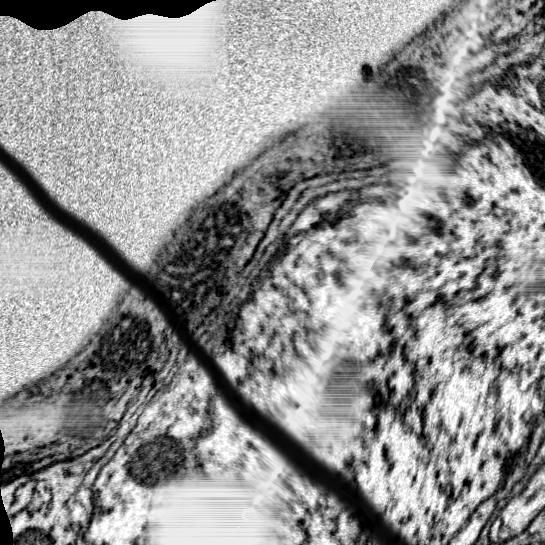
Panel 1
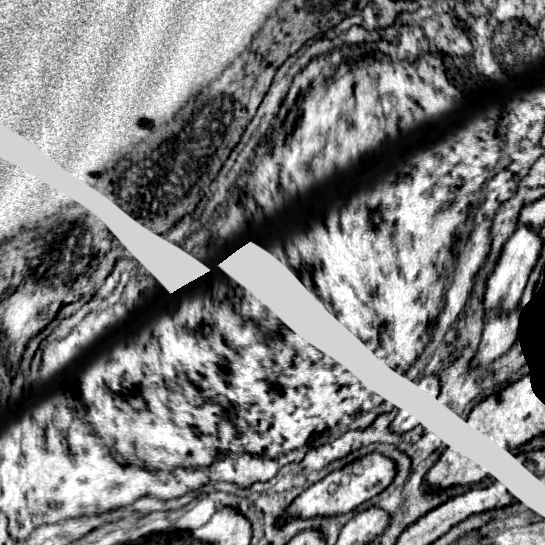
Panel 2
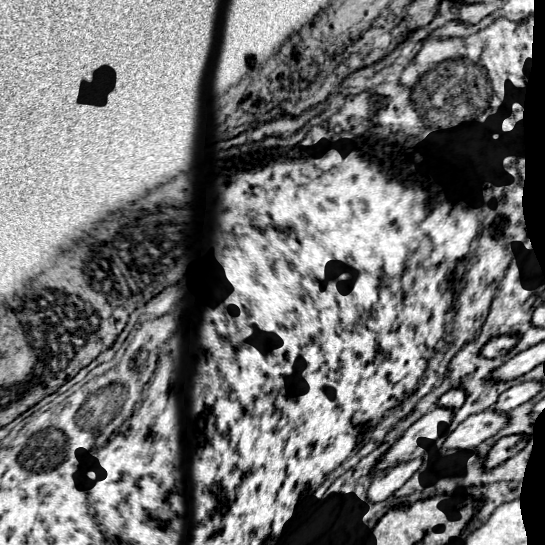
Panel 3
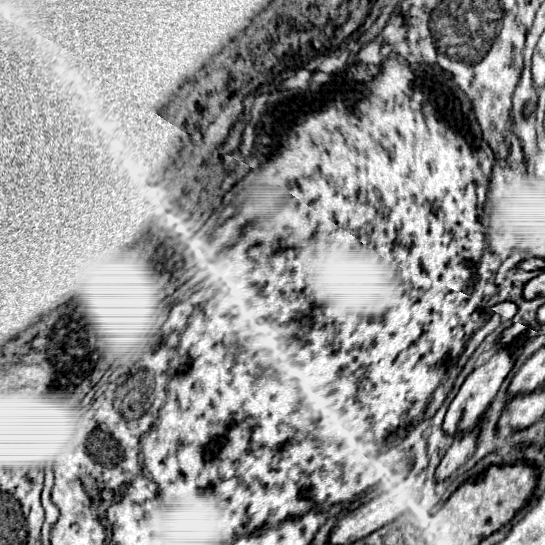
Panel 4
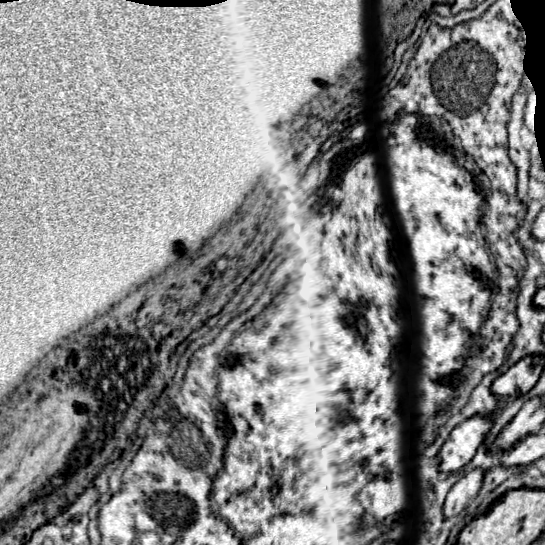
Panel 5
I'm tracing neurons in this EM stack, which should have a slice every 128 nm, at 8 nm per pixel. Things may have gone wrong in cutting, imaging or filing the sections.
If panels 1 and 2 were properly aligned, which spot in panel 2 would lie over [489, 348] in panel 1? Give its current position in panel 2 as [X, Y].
[383, 210]

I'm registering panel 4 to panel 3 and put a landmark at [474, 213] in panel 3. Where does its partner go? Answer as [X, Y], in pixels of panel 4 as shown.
[492, 160]

